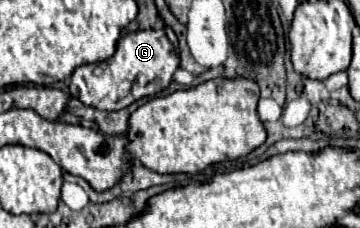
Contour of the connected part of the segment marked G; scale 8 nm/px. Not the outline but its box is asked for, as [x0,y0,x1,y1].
[72,26,180,110]

